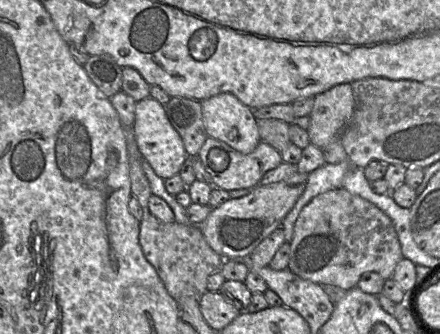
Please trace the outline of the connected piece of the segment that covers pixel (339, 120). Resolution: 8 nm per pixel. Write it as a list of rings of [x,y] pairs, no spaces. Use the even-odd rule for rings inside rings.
[[[351,83],[336,85],[314,96],[314,104],[308,119],[296,123],[307,130],[310,141],[325,149],[339,137],[355,111],[355,97]]]

